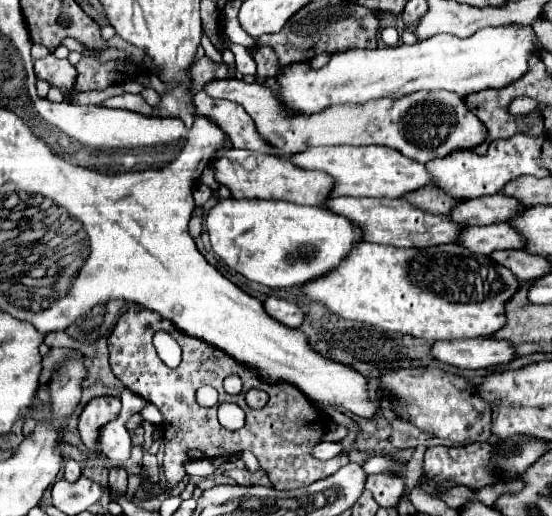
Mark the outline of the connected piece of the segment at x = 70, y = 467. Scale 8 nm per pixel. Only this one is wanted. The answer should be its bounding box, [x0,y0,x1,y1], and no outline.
[64,459,81,481]

